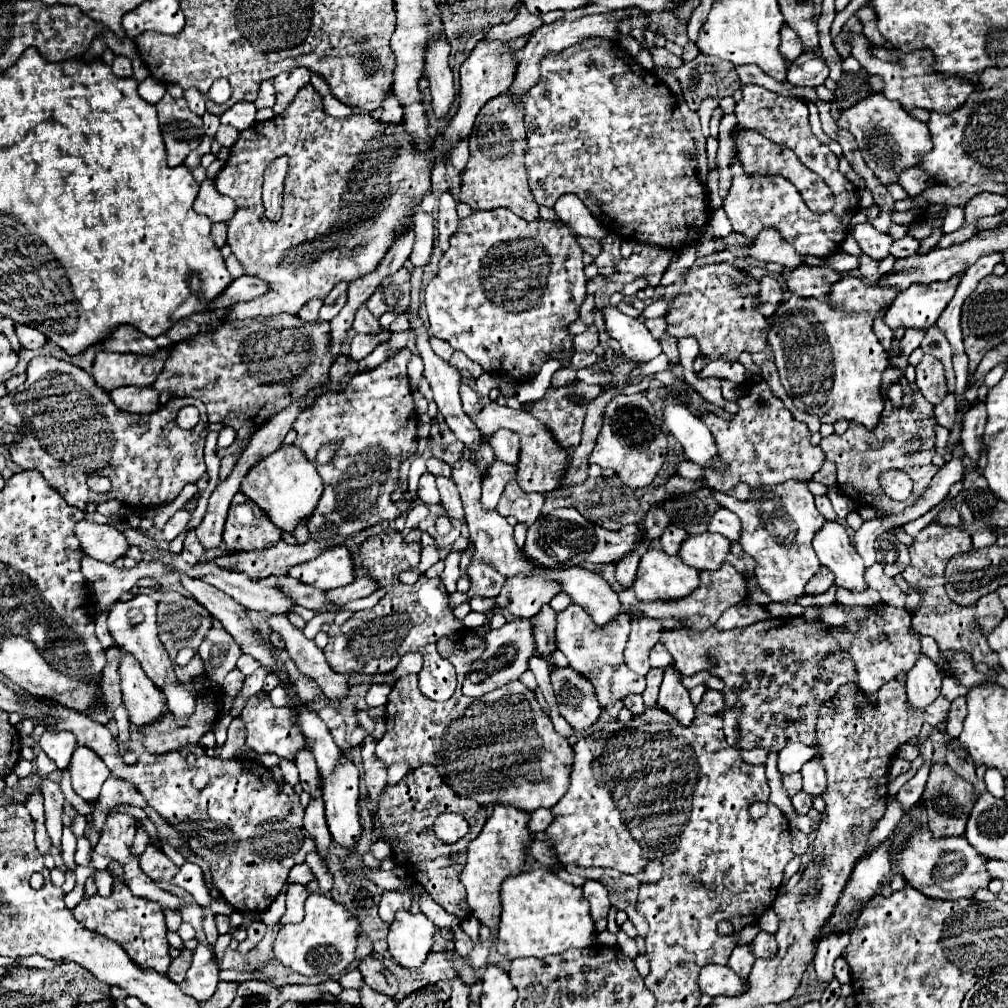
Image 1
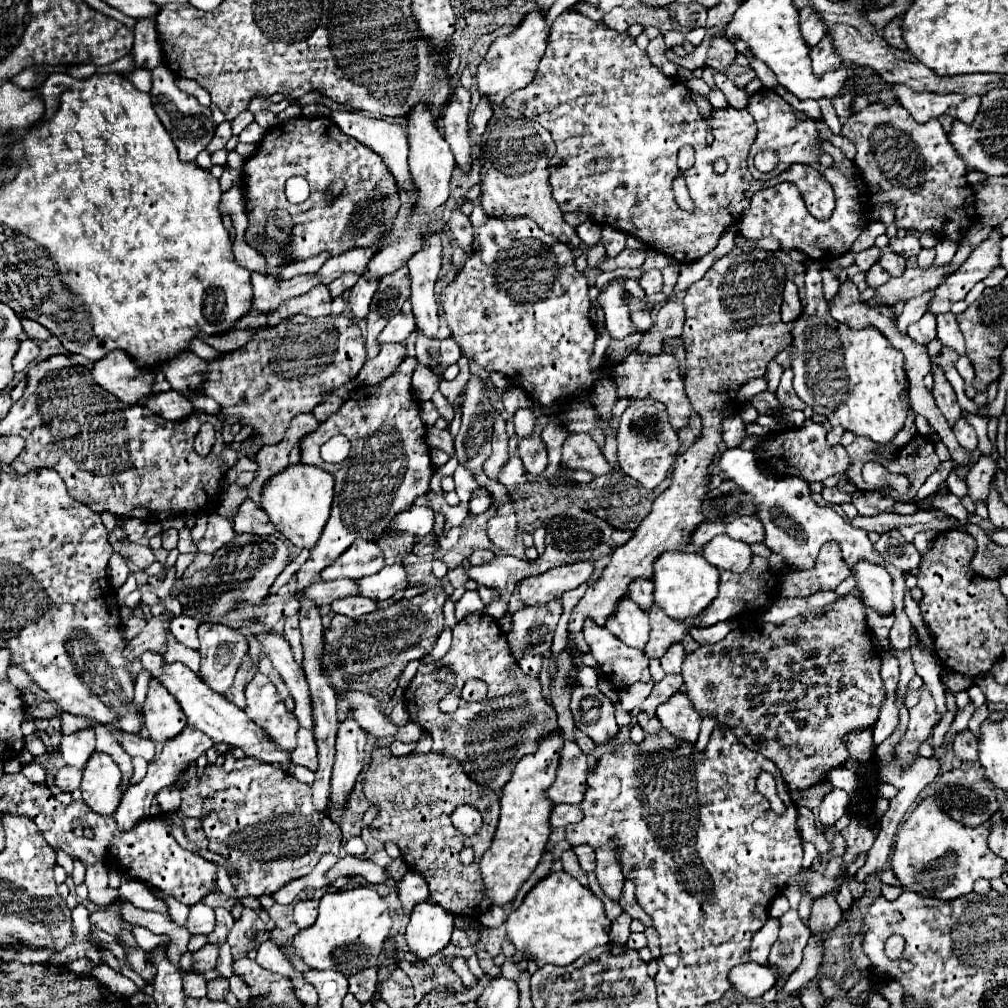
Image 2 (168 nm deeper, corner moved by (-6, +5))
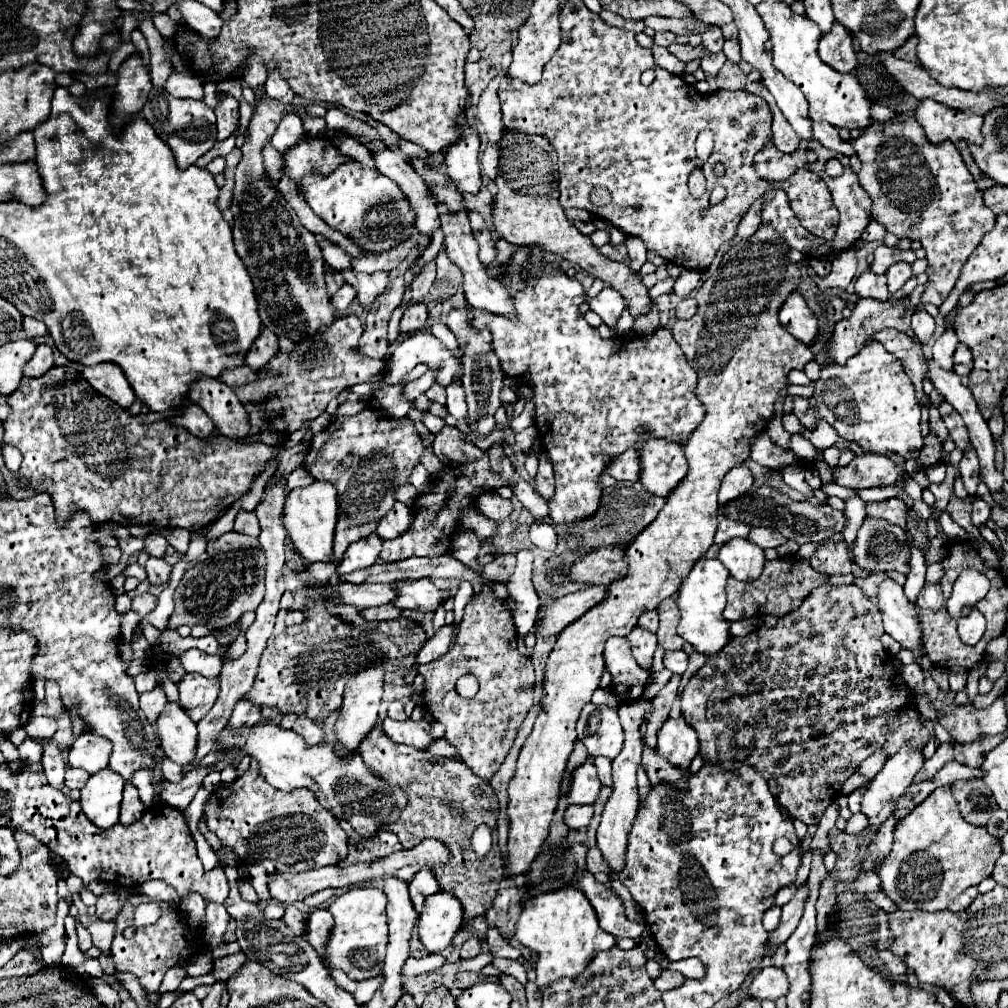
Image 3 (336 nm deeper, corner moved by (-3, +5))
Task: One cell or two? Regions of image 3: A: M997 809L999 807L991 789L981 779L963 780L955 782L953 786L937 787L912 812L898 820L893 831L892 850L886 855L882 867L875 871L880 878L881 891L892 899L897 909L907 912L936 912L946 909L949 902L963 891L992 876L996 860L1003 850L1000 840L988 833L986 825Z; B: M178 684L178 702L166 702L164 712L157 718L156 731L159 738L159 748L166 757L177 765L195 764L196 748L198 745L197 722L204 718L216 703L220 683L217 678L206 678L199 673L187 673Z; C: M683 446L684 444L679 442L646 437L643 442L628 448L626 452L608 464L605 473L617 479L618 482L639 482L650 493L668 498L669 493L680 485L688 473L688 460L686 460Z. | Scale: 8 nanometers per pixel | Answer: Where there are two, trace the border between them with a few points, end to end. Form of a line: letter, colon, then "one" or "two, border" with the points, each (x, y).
A: two, border (951, 786), (951, 793), (955, 798), (960, 814), (971, 824), (985, 826)
B: two, border (178, 702), (179, 706), (196, 723)
C: two, border (636, 445), (640, 460), (639, 481)

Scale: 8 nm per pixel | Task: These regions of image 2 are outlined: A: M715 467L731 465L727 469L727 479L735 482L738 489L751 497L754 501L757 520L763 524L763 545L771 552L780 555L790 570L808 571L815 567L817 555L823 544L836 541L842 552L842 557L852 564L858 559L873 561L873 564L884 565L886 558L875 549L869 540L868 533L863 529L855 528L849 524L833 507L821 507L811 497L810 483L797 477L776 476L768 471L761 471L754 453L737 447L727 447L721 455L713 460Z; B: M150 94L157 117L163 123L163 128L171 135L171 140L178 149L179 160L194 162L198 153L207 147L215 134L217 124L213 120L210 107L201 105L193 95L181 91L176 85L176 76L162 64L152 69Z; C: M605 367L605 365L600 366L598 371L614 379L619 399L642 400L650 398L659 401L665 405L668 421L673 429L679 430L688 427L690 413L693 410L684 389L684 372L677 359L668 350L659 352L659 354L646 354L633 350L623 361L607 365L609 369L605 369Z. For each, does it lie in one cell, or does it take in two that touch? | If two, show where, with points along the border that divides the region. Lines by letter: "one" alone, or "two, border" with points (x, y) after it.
A: one
B: one
C: one

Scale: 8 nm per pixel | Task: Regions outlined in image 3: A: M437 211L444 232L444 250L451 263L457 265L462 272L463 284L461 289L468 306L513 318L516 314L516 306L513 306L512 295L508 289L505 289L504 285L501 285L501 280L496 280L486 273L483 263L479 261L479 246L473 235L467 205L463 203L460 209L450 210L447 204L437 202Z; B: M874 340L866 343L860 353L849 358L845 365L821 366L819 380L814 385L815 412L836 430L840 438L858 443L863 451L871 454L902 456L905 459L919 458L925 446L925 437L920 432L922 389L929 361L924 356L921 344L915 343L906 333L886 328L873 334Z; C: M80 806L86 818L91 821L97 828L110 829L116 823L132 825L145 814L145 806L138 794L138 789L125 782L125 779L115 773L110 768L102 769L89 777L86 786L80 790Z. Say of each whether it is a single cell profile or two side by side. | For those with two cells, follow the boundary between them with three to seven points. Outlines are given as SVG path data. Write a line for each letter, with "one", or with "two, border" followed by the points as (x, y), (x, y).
A: one
B: two, border (874, 340), (877, 340), (900, 363), (911, 381), (914, 394), (918, 400)
C: two, border (125, 782), (120, 801), (119, 822)

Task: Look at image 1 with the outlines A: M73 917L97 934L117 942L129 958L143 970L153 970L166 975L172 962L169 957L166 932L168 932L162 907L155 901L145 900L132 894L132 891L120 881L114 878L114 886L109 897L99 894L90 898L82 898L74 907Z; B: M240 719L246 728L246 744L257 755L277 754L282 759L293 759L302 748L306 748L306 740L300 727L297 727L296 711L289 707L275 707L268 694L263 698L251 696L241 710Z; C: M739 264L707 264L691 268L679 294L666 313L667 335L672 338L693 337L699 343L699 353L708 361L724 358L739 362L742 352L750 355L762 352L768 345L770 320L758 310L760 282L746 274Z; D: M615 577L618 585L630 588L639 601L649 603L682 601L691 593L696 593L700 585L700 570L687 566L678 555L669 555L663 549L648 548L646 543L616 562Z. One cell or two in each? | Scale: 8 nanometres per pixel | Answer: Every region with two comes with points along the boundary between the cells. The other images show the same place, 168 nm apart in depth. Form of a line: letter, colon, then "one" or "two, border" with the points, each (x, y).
A: one
B: one
C: one
D: two, border (648, 549), (640, 557), (635, 580), (631, 588)

